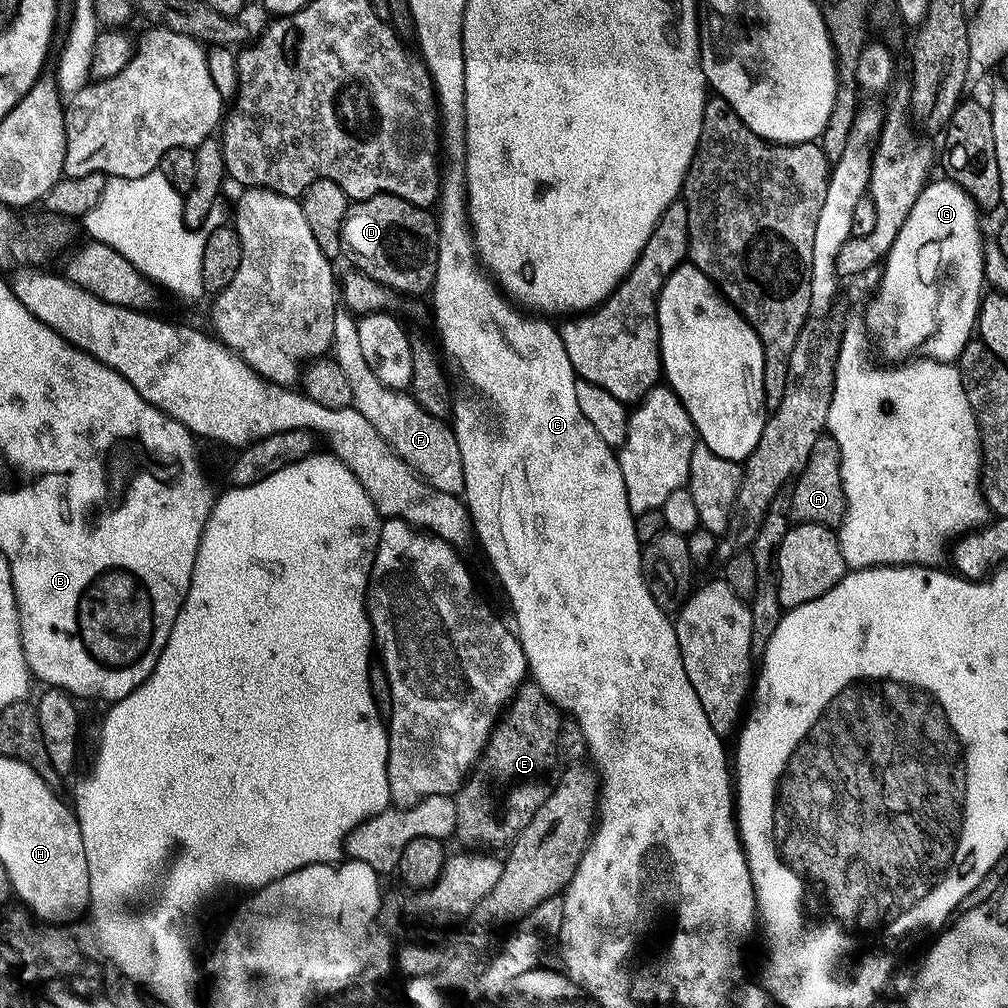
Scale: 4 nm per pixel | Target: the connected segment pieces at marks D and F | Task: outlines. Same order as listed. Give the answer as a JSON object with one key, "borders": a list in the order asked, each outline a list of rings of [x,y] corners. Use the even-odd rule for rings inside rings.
{"borders":[[[[383,194],[355,201],[345,214],[340,230],[343,247],[352,251],[356,263],[353,265],[359,271],[397,294],[409,292],[412,298],[419,297],[416,296],[419,292],[427,293],[436,281],[437,235],[438,220],[429,209]]],[[[338,308],[334,316],[334,338],[332,356],[342,368],[343,377],[350,386],[351,405],[373,426],[383,440],[394,449],[395,453],[420,477],[435,489],[452,495],[463,495],[465,479],[463,477],[462,456],[458,442],[449,423],[437,416],[427,414],[416,402],[411,393],[386,388],[366,362],[359,341],[359,321],[345,308]]]]}

